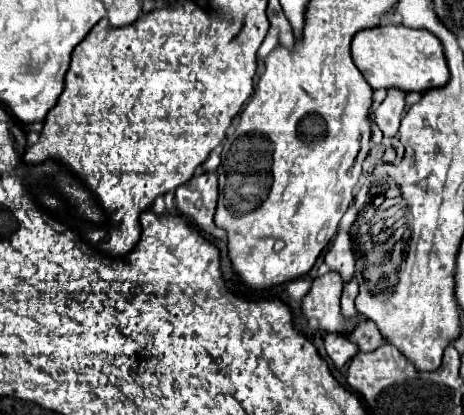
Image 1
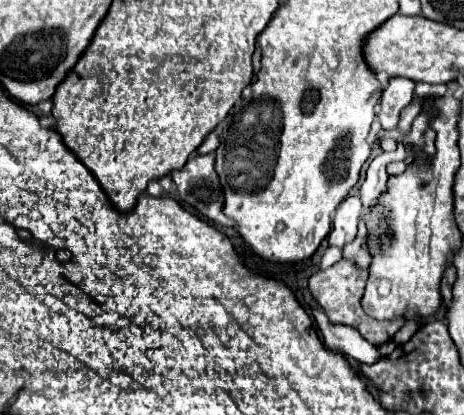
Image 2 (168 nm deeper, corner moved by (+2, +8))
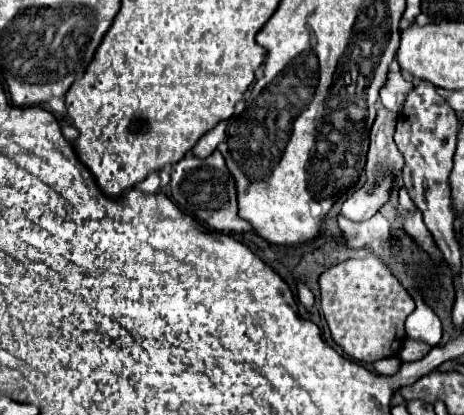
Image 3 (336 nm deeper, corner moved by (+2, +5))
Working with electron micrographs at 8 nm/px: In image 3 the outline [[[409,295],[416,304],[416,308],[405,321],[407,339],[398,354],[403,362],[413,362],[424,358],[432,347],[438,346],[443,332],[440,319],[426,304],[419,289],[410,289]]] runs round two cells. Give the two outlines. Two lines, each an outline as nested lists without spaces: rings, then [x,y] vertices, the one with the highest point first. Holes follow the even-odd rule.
[[[410,289],[409,295],[416,304],[416,308],[405,321],[407,338],[423,341],[432,347],[438,346],[443,332],[440,319],[434,310],[426,304],[423,295],[419,293],[419,289]]]
[[[407,338],[400,348],[398,357],[400,357],[403,362],[418,361],[424,358],[431,349],[432,346],[428,345],[428,343]]]

